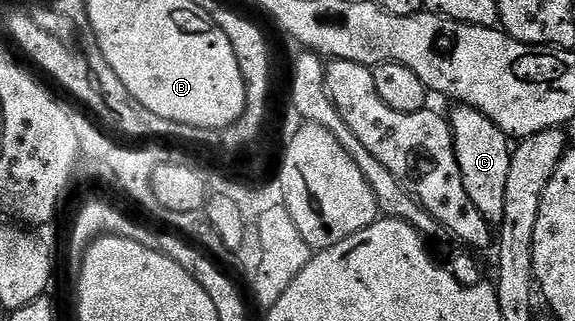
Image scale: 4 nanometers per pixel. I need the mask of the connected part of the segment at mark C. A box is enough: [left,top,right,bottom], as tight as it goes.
[449,104,512,224]

